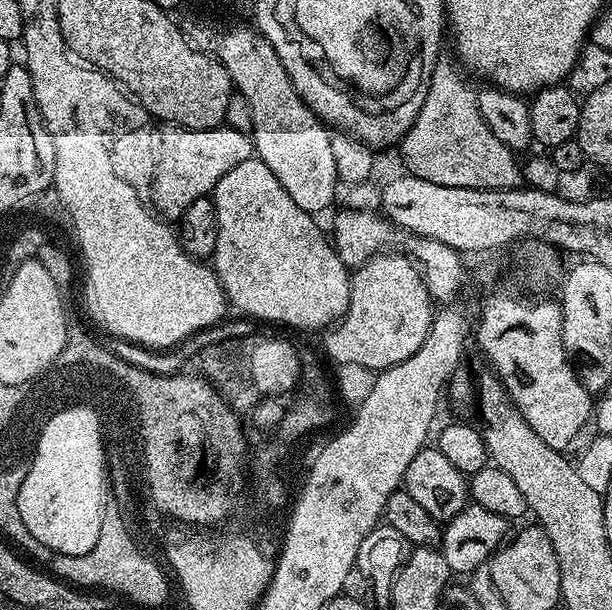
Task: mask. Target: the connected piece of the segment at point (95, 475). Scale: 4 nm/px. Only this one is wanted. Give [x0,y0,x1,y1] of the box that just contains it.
[20,412,106,555]

